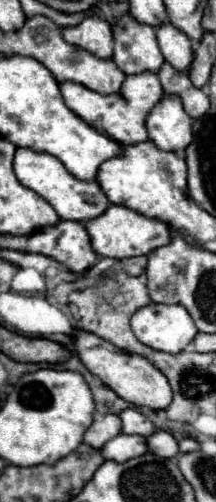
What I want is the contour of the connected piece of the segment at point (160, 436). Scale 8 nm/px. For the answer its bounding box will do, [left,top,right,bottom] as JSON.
[148,431,178,457]

